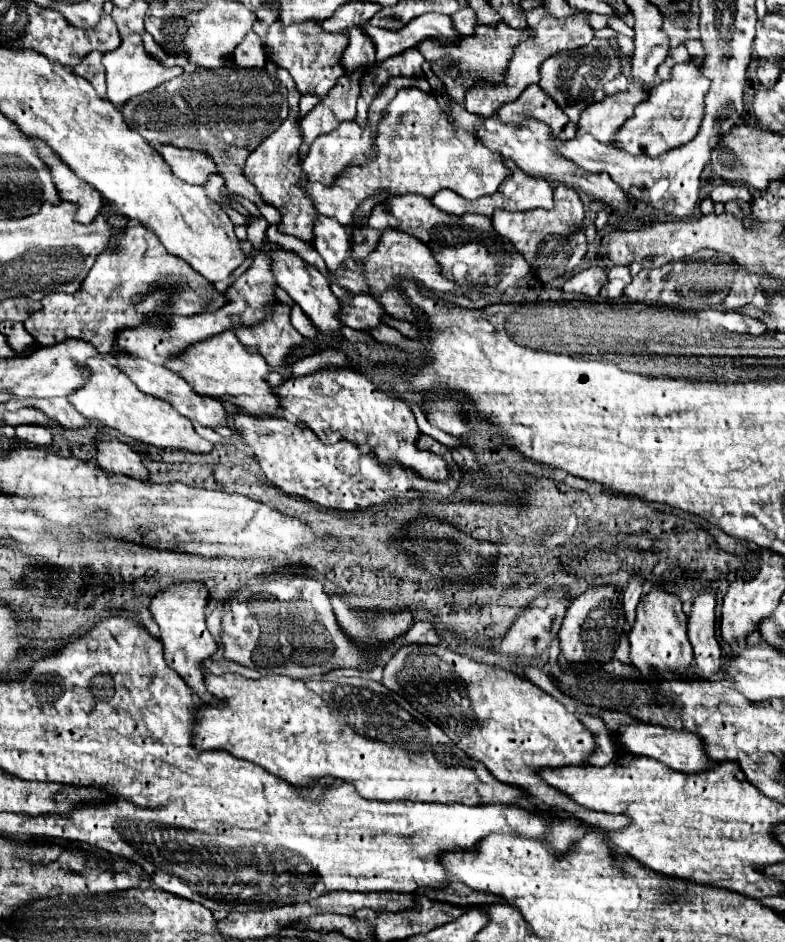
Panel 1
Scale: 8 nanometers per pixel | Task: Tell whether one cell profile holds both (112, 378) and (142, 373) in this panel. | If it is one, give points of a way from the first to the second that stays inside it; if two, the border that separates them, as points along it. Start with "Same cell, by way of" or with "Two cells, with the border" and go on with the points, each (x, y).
Two cells, with the border (113, 358), (114, 365), (125, 376), (128, 376), (141, 392), (165, 400), (179, 414), (186, 416), (186, 419), (192, 421)

